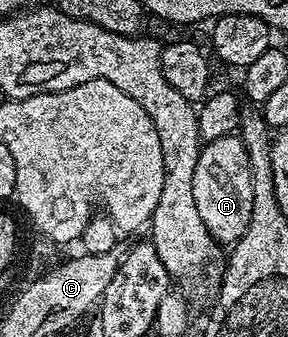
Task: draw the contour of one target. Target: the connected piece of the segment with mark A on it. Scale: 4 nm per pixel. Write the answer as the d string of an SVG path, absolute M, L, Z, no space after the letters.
M238 134L214 139L200 150L197 169L193 169L193 202L216 243L233 245L245 233L253 213L253 181L249 173L249 153Z

